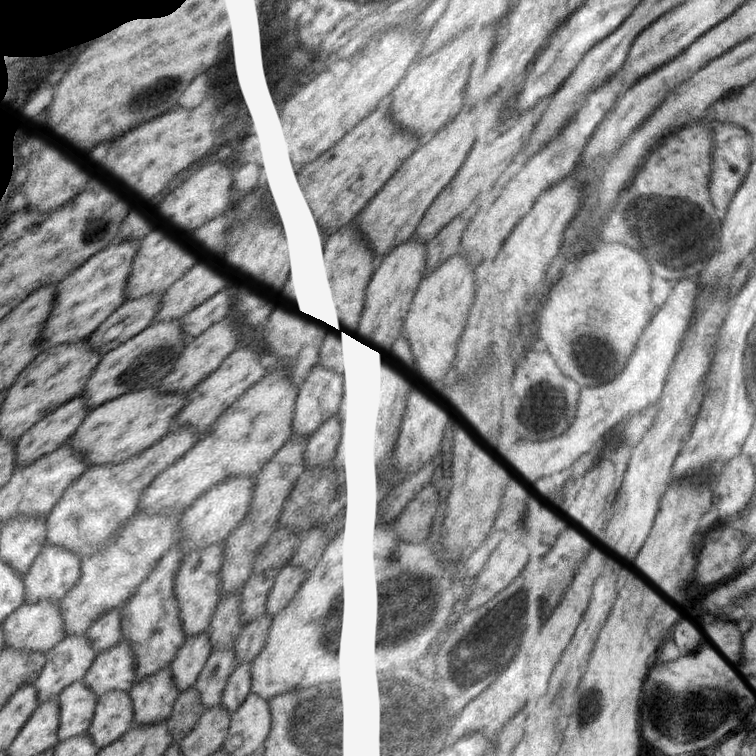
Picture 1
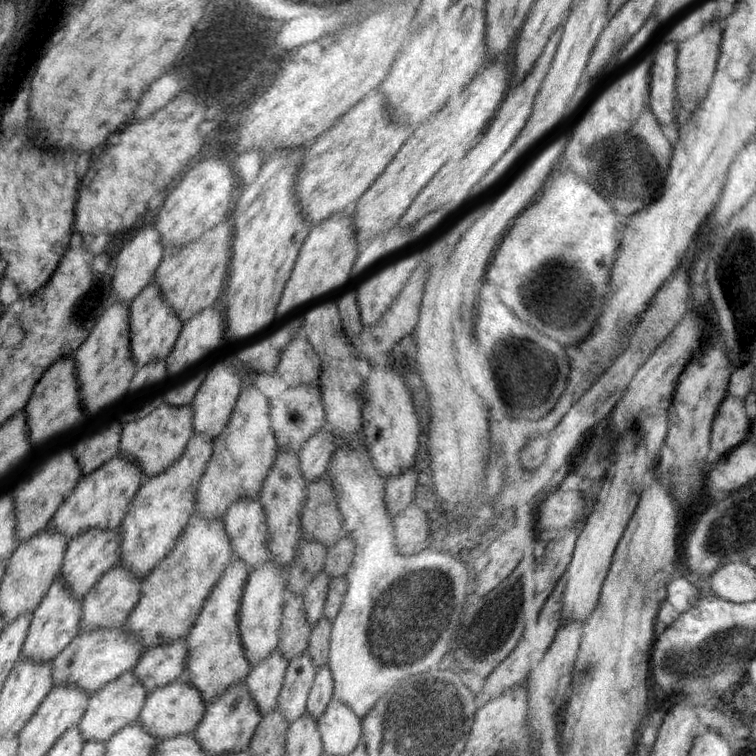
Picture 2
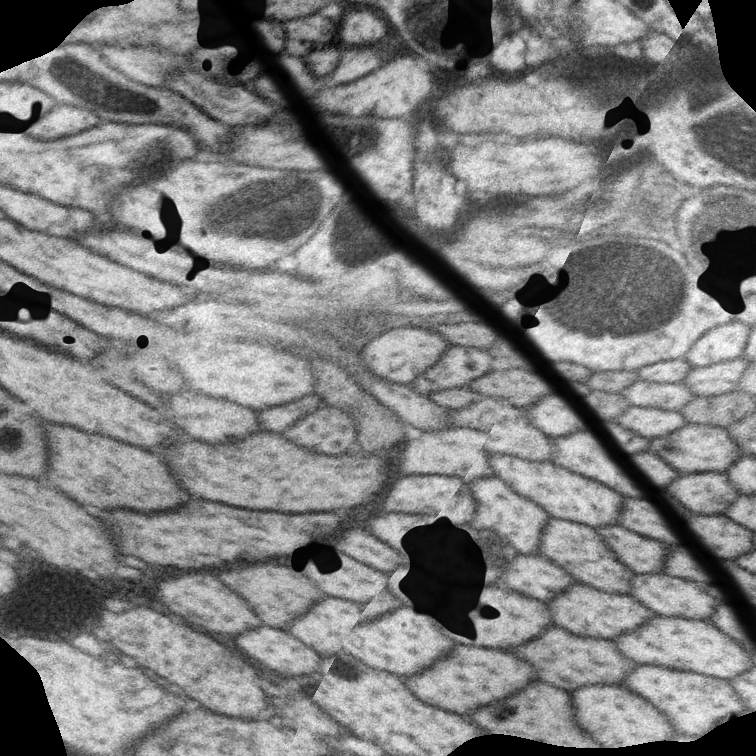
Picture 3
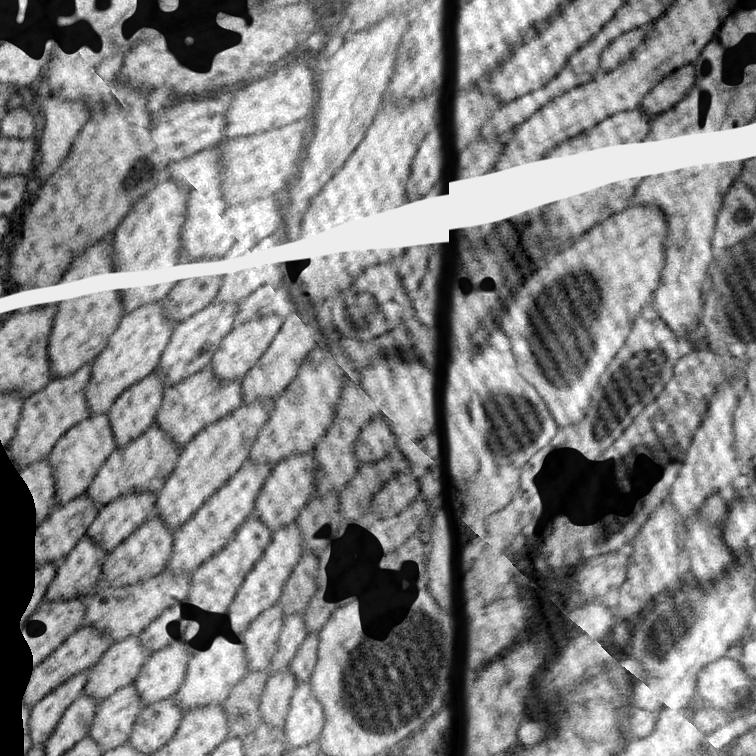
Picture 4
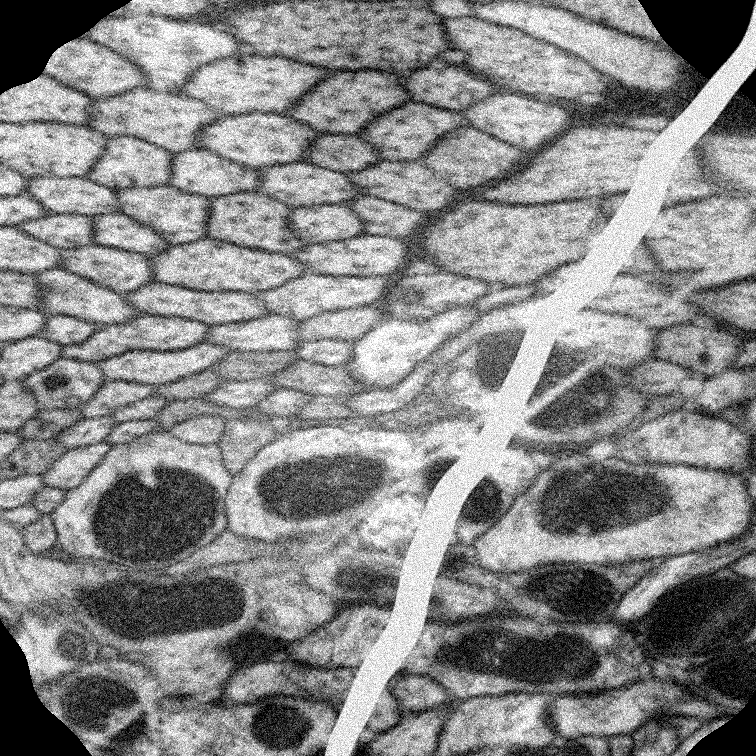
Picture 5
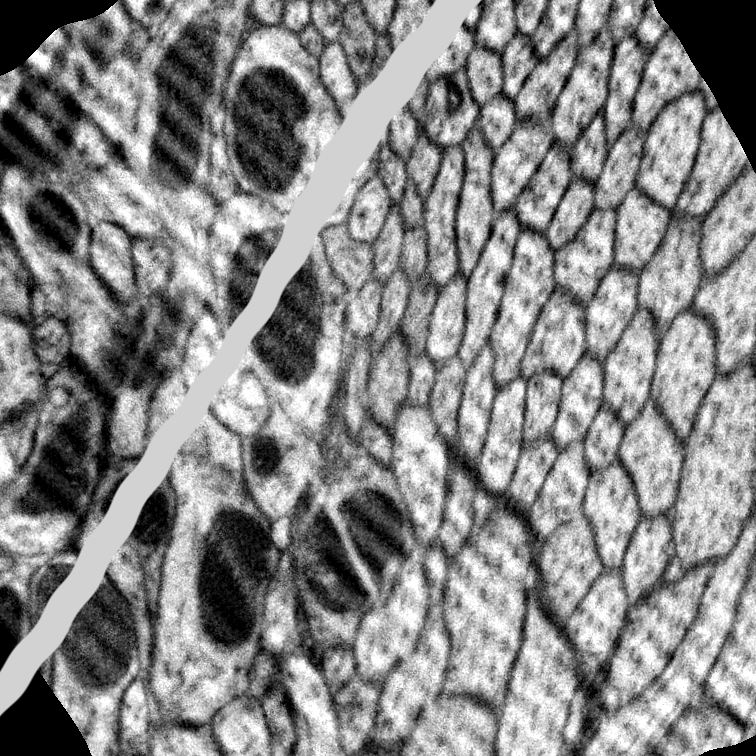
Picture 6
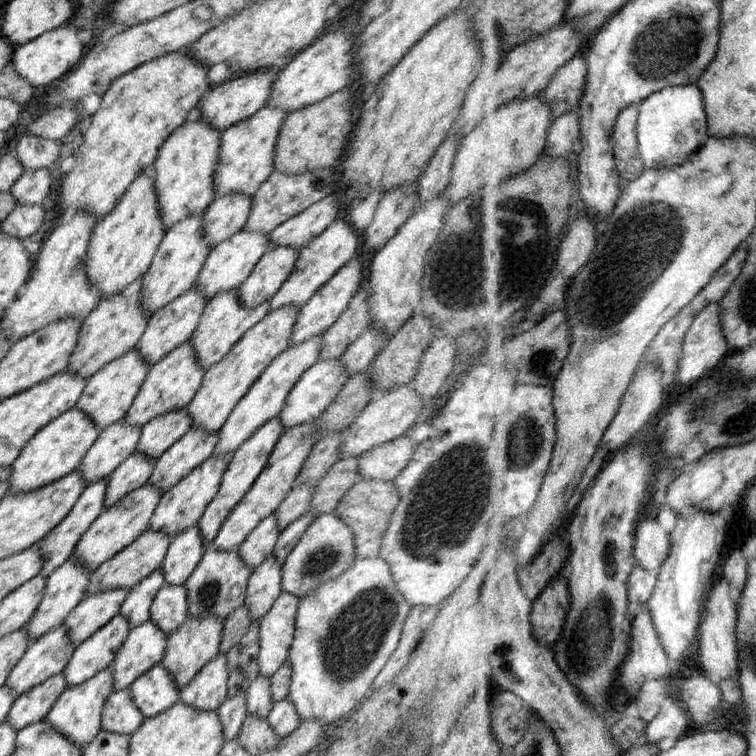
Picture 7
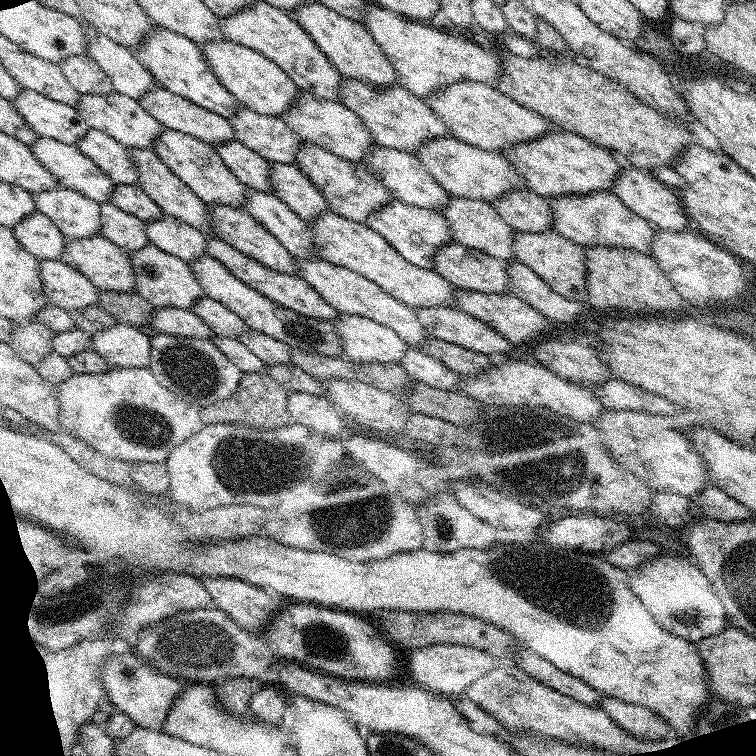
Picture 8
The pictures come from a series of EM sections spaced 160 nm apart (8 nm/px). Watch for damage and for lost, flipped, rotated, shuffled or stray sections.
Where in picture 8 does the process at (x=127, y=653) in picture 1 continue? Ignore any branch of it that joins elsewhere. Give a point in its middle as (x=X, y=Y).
(x=119, y=227)

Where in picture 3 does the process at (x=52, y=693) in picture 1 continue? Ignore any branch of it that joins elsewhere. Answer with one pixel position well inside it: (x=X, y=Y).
(x=710, y=533)

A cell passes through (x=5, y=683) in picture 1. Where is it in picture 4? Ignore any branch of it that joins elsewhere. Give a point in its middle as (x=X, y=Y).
(x=80, y=651)

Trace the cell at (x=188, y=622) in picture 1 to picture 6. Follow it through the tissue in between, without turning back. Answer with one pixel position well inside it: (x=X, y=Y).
(x=438, y=220)

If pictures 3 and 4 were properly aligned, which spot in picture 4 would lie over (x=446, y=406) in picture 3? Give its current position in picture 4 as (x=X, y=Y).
(x=354, y=450)

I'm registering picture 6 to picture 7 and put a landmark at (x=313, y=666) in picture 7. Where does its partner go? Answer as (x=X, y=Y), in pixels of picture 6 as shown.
(x=288, y=90)

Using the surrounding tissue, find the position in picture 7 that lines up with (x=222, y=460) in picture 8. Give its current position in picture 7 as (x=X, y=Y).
(x=429, y=553)

